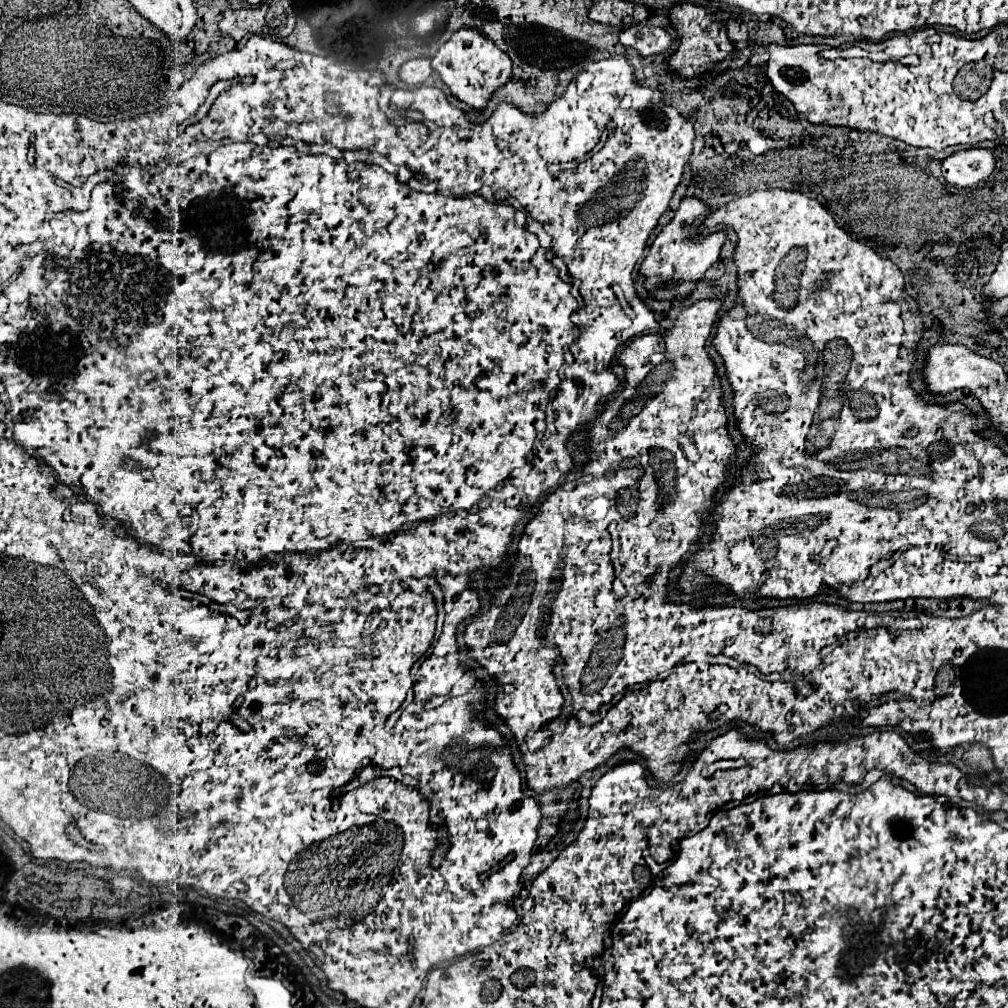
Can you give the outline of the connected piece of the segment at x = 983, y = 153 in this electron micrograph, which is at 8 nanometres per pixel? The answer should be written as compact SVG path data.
M971 147L959 149L941 163L943 177L957 187L975 187L983 183L997 165L997 157L991 149Z

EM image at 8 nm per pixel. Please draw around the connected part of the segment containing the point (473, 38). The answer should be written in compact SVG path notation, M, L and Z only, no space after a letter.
M461 27L457 29L447 43L439 47L435 57L431 59L431 67L441 75L443 83L451 89L451 93L475 107L483 109L489 95L511 79L511 59L505 51L501 51L479 27Z

